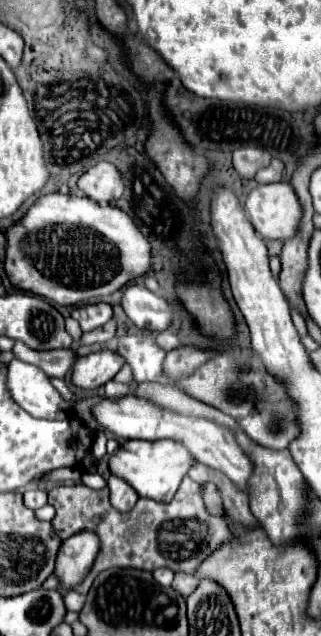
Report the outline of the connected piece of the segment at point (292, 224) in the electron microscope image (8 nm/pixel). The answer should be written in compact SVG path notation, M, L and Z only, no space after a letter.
M288 182L256 186L246 200L252 226L266 240L288 240L296 236L302 206Z

